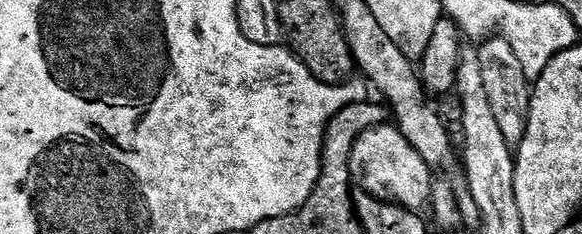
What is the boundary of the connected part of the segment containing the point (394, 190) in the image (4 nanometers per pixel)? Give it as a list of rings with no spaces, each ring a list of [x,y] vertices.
[[[390,122],[364,130],[364,134],[356,138],[350,159],[350,178],[361,191],[399,204],[402,208],[422,210],[430,202],[432,170],[424,158],[416,154],[412,142],[408,142],[402,131]]]

